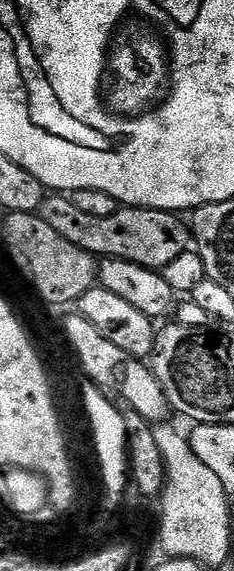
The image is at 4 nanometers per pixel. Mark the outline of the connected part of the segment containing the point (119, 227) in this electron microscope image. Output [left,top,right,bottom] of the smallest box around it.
[39,193,190,269]

